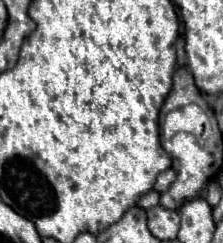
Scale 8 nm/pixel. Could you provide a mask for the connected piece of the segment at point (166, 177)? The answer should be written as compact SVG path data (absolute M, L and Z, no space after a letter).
M168 168L168 170L164 170L162 174L158 174L158 178L156 178L156 184L154 184L154 190L158 190L160 194L162 192L166 192L168 188L170 188L170 184L176 180L176 172L174 172L174 168Z

